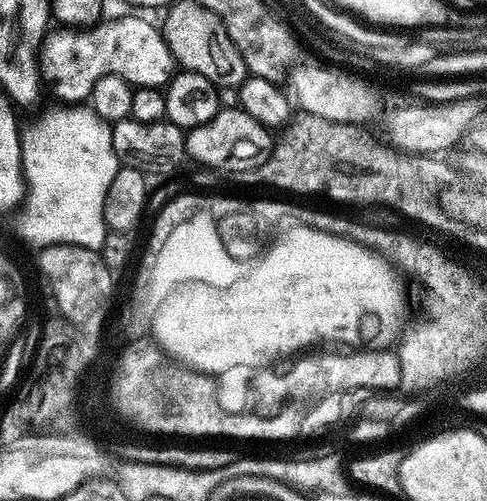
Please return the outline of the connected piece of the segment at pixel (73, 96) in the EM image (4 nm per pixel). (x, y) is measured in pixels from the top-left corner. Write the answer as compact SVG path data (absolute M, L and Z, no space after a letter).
M119 16L116 20L103 20L96 28L88 32L74 32L71 28L63 28L60 32L48 31L43 37L43 44L39 48L39 74L44 85L51 87L56 101L67 106L75 106L90 97L97 78L117 74L117 78L125 78L135 88L162 89L167 81L175 75L177 65L169 46L165 42L162 31L155 28L143 16Z

